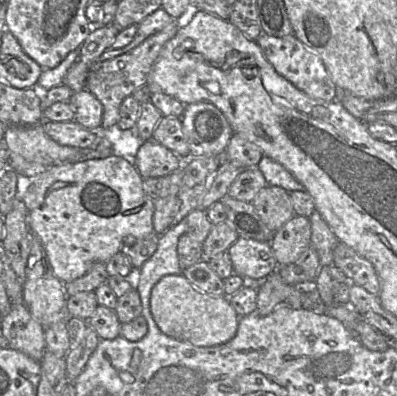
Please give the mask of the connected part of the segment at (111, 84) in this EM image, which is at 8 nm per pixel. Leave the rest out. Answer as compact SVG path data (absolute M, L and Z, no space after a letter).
M173 20L161 31L149 36L131 51L104 62L92 64L87 77L86 89L103 105L102 129L116 125L120 119L120 106L125 98L149 81L152 67L165 43L178 31L183 20Z

